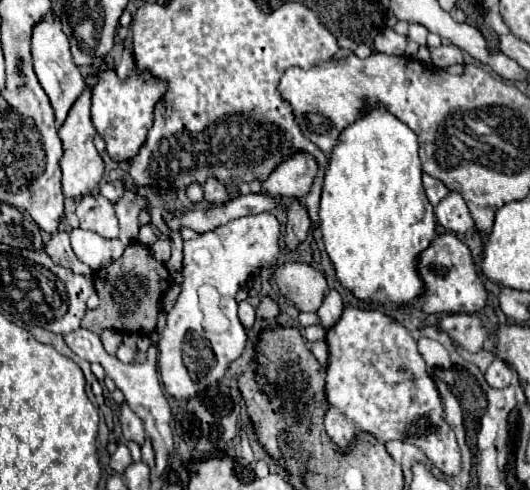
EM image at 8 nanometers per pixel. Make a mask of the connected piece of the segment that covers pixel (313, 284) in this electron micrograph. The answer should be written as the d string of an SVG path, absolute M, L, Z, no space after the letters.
M293 262L293 270L291 264L275 266L273 280L277 282L281 294L303 312L315 312L329 290L325 276L309 264Z

